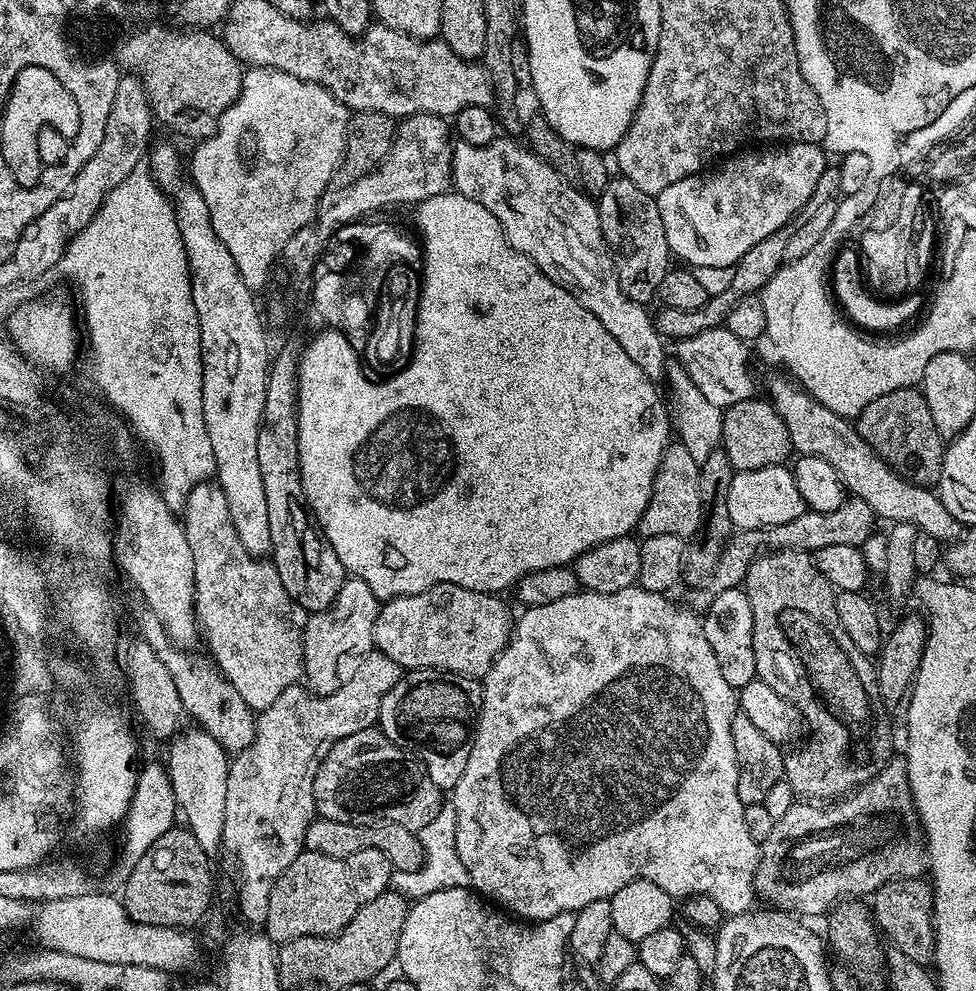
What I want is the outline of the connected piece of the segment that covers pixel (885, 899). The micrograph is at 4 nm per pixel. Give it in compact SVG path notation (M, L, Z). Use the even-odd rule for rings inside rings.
M905 878L886 882L872 893L870 911L877 929L888 935L887 943L891 947L902 950L902 954L911 960L931 961L932 945L936 943L936 931L932 929L932 889L923 879Z

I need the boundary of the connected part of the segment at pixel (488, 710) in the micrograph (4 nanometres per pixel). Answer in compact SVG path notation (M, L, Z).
M633 586L617 592L590 592L581 590L570 594L570 598L558 598L558 602L550 602L547 606L528 606L524 613L517 615L514 620L512 635L508 637L508 644L496 655L496 660L490 666L490 670L482 677L480 690L480 711L476 717L474 731L470 739L470 758L466 758L466 770L462 770L462 778L458 778L456 787L451 789L450 801L457 810L457 838L456 846L462 865L469 872L470 885L481 897L489 901L501 900L503 907L509 913L523 918L528 922L550 920L553 916L575 914L582 906L590 902L609 899L622 886L637 880L649 880L654 886L660 886L674 898L691 898L697 896L709 896L724 914L748 914L753 911L752 903L757 903L756 889L752 887L752 877L756 875L756 866L760 862L761 845L750 838L743 821L745 805L738 798L738 762L734 754L734 738L730 738L730 722L736 717L738 711L737 689L722 678L722 670L718 670L718 658L714 658L714 650L710 650L710 642L706 642L706 630L704 621L691 607L679 608L674 601L663 592L651 592L639 586Z

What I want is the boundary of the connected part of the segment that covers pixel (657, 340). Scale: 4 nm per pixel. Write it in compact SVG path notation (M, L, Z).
M497 138L486 146L470 146L457 143L452 149L452 188L466 198L486 206L504 231L508 245L516 248L524 256L529 256L536 263L538 270L546 274L558 286L565 288L577 302L610 330L614 342L626 350L626 354L654 382L660 382L666 376L664 364L665 337L656 330L653 317L648 316L648 308L643 304L626 298L618 282L616 263L612 260L612 249L600 233L600 209L579 187L563 180L546 161L540 159L531 148L523 143L515 144L512 138Z

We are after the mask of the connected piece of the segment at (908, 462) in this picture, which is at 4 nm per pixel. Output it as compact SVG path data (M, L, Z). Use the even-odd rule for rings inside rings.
M919 387L899 388L874 398L854 420L858 434L895 472L921 486L939 485L946 441L939 436Z

